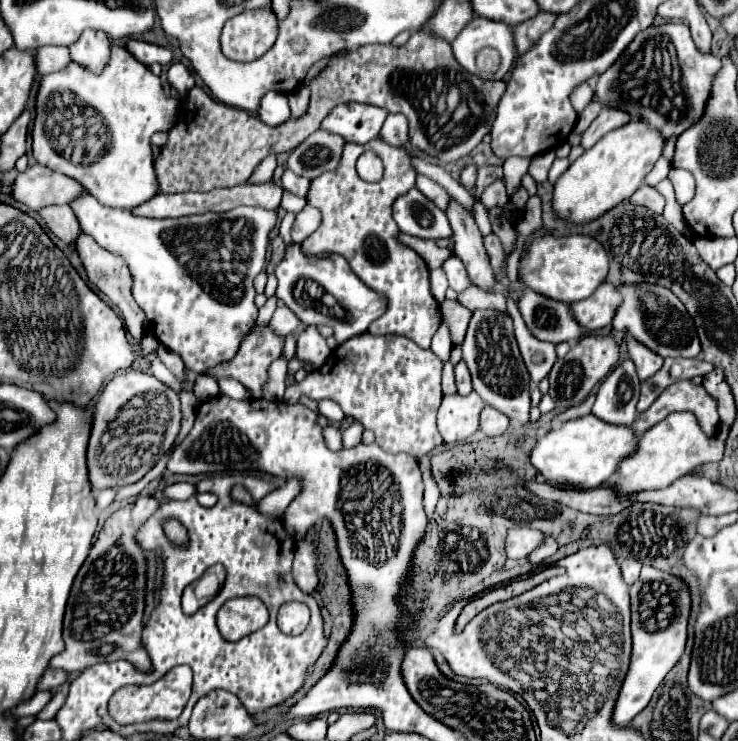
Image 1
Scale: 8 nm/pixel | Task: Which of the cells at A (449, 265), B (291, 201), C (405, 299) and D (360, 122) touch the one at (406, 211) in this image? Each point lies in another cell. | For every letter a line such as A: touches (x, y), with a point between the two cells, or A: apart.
A: apart
B: apart
C: touches (392, 209)
D: apart

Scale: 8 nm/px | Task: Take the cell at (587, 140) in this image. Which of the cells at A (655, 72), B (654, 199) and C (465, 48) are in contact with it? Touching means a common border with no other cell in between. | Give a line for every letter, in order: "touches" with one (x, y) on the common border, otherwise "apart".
A: touches (618, 109)
B: apart
C: apart

